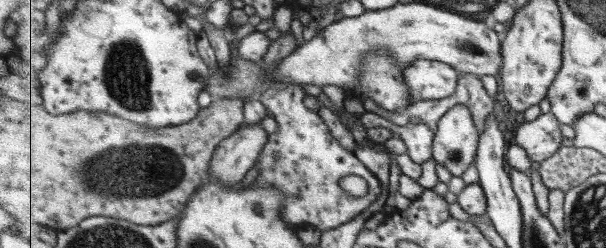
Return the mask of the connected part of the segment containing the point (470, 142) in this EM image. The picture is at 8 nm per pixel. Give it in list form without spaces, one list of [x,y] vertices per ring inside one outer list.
[[[463,104],[455,106],[440,119],[433,158],[453,176],[462,176],[472,163],[476,163],[479,137],[471,109]]]

